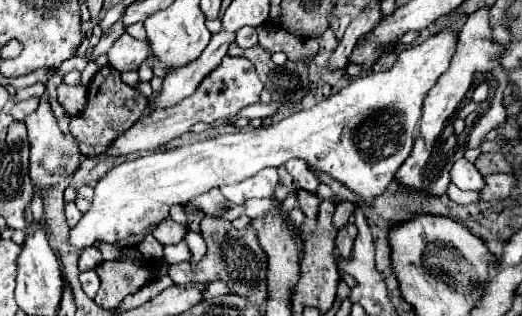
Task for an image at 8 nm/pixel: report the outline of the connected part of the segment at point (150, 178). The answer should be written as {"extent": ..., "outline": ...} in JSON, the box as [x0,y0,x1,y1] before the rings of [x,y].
{"extent":[70,31,456,249],"outline":[[[442,31],[402,51],[392,69],[358,77],[312,109],[294,113],[280,123],[156,151],[116,165],[94,187],[90,209],[70,229],[70,245],[86,249],[96,241],[116,243],[116,239],[136,235],[160,223],[168,217],[172,205],[184,205],[212,187],[240,183],[256,175],[256,171],[280,167],[288,159],[302,159],[308,167],[330,175],[360,195],[362,203],[370,207],[374,197],[382,195],[392,183],[400,163],[410,155],[424,95],[450,67],[456,39],[454,33]]]}

